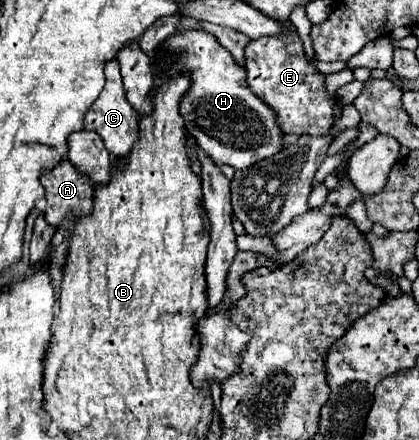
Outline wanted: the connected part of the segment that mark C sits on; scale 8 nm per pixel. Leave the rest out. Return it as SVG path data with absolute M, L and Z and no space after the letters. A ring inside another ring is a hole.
M116 59L108 61L106 67L104 67L104 71L106 71L106 87L102 89L100 97L92 103L92 107L88 109L88 113L84 117L84 129L96 131L104 139L106 149L114 157L124 157L132 149L134 141L138 139L138 113L134 111L134 107L128 103L128 99L124 95L118 61Z

